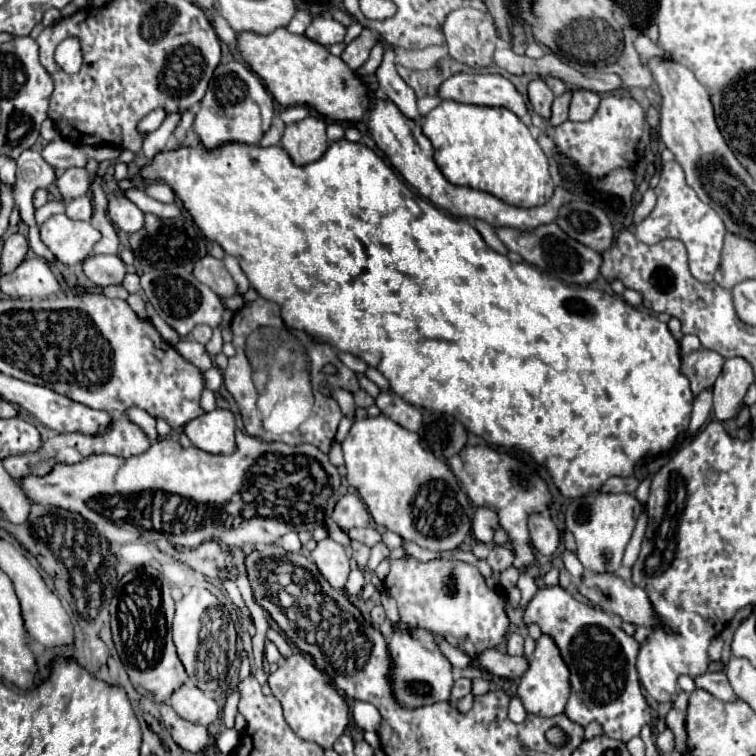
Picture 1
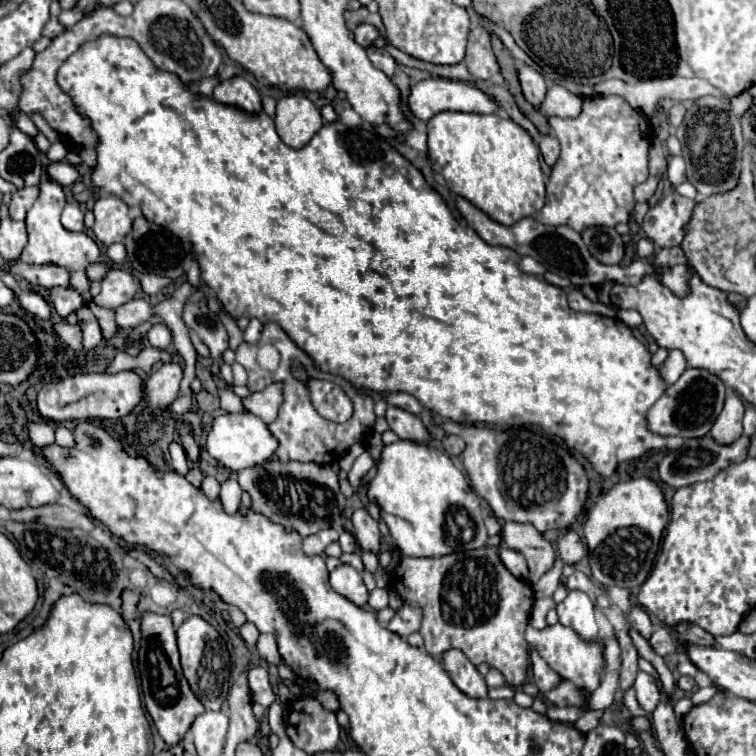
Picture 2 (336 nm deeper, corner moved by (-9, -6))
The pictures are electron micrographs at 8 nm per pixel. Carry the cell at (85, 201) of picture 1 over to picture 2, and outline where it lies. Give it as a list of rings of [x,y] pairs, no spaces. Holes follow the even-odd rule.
[[[66,204],[64,212],[62,212],[62,224],[64,224],[66,230],[82,232],[82,230],[84,230],[84,214],[82,214],[80,206],[76,206],[76,204]]]

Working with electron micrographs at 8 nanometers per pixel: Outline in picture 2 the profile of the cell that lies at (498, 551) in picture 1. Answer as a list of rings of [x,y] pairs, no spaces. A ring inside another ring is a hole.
[[[502,548],[502,550],[500,550],[500,560],[502,560],[502,564],[510,570],[512,576],[516,576],[516,578],[520,578],[520,580],[526,580],[526,576],[528,576],[528,566],[526,566],[526,560],[524,560],[524,556],[522,556],[520,552],[510,550],[510,548]]]

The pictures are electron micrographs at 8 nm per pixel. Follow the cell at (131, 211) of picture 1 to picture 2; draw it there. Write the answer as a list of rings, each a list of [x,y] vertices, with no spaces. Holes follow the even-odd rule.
[[[100,196],[94,204],[94,236],[100,244],[110,246],[122,242],[132,232],[132,218],[128,216],[128,206],[116,196]]]

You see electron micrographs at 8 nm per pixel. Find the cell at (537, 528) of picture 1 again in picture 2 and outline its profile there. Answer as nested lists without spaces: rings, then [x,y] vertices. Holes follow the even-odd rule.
[[[568,530],[558,540],[558,558],[566,564],[576,564],[584,556],[584,544],[574,530]]]

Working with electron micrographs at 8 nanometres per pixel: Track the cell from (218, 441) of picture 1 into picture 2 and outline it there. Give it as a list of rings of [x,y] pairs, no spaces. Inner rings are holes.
[[[248,412],[220,414],[212,422],[206,448],[208,448],[208,454],[216,458],[222,466],[226,466],[232,472],[238,472],[242,468],[266,462],[276,450],[276,438],[272,438],[268,426],[254,414],[248,414]]]

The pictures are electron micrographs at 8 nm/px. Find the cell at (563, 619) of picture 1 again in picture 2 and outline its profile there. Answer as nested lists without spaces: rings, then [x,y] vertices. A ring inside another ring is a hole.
[[[572,590],[564,598],[564,602],[558,604],[556,610],[560,624],[574,628],[576,634],[586,642],[600,642],[598,624],[594,620],[594,604],[588,598],[588,594],[580,590]]]

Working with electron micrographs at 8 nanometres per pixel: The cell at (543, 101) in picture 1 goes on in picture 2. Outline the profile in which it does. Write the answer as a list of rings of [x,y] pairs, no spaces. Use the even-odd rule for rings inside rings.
[[[528,66],[518,68],[518,74],[520,74],[520,84],[522,84],[522,90],[524,90],[524,98],[534,108],[540,108],[544,98],[546,98],[546,90],[548,90],[542,74],[538,74],[534,68],[528,68]]]

